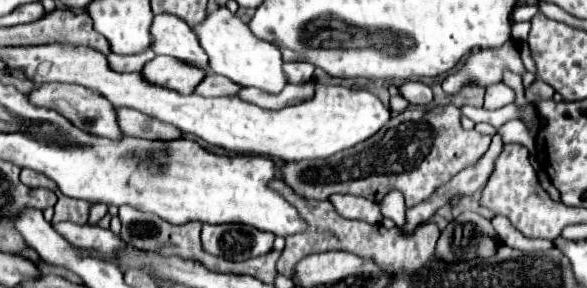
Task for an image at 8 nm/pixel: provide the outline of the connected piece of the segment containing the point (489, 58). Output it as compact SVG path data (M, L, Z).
M512 37L502 47L472 53L458 73L452 73L442 81L442 89L446 93L460 93L466 85L488 89L490 85L502 81L504 71L512 71L520 77L526 73L518 43L514 43Z

